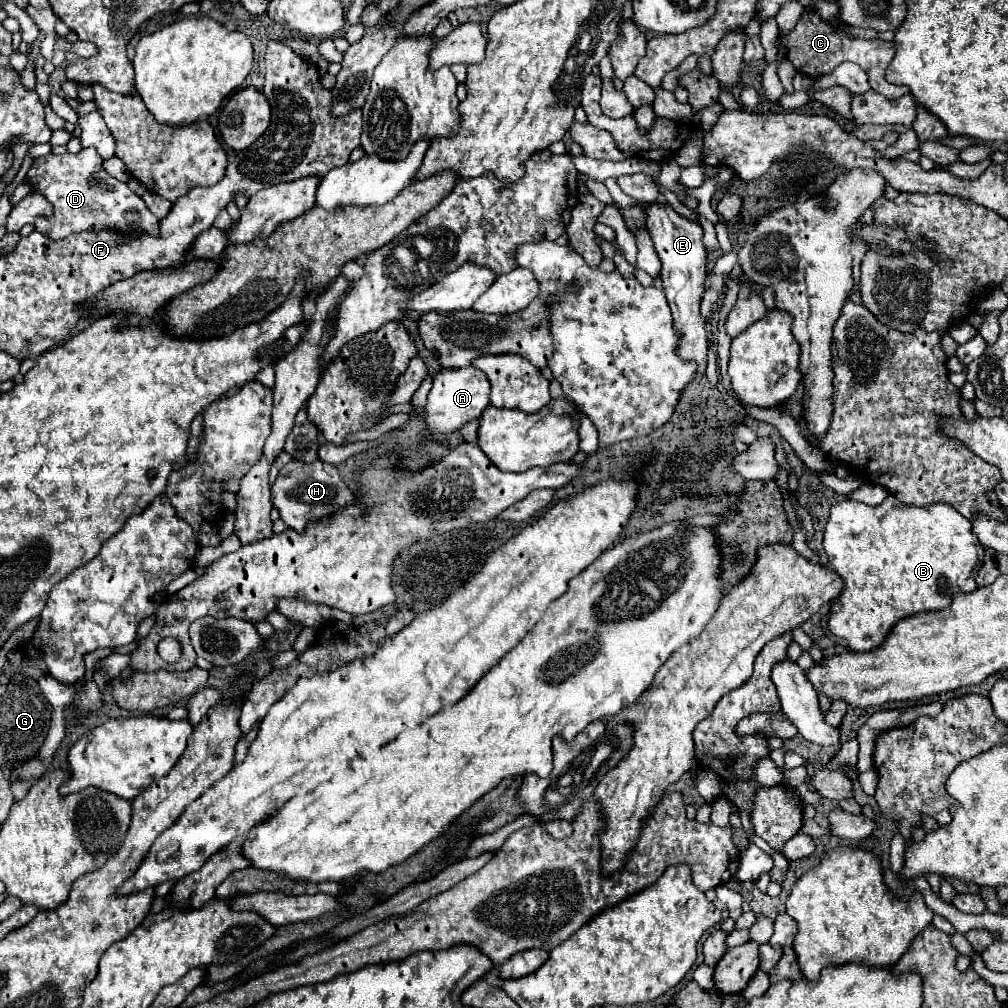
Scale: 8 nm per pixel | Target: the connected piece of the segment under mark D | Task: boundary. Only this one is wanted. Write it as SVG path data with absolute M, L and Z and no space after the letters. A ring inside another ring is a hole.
M81 150L77 154L49 154L37 158L27 172L35 190L53 204L53 222L39 218L35 228L49 234L53 240L61 240L73 232L89 230L93 226L113 226L125 230L125 234L157 234L159 220L147 208L141 196L137 196L125 182L109 176L103 170L103 158L95 150Z

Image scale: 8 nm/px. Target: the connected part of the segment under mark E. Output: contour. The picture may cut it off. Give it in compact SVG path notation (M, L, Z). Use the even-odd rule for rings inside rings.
M651 202L645 206L647 212L647 230L651 232L655 250L661 258L661 280L663 280L663 290L667 294L667 302L673 312L675 320L675 330L681 332L681 342L679 342L679 356L685 360L695 360L699 364L699 376L705 372L707 366L707 330L705 330L705 320L701 318L699 304L703 296L703 280L705 280L705 258L707 250L703 244L703 228L699 222L689 220L673 210L671 204L667 202Z

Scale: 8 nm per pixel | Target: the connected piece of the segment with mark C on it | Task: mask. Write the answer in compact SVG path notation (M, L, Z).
M813 2L805 6L805 10L801 12L801 18L797 20L795 28L785 34L785 48L787 48L787 60L793 62L795 70L801 72L801 74L807 74L811 78L831 74L841 62L853 62L853 64L857 64L865 70L865 74L869 78L869 84L871 84L871 90L875 90L879 94L885 94L885 98L889 98L889 100L895 100L899 96L909 94L907 86L895 86L895 84L889 84L885 80L885 70L895 56L895 44L893 42L853 38L845 32L845 24L841 22L839 14L835 16L833 22L823 20L821 14L817 12L817 8L813 6Z

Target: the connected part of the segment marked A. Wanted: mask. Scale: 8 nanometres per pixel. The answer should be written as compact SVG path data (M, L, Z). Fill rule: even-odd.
M475 366L457 368L457 370L455 368L439 370L437 374L433 374L433 388L427 396L427 418L425 418L427 428L431 430L431 434L459 430L465 422L481 416L483 408L489 404L489 392L491 392L491 382Z

